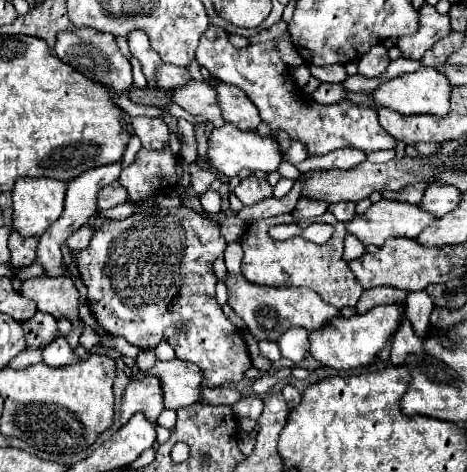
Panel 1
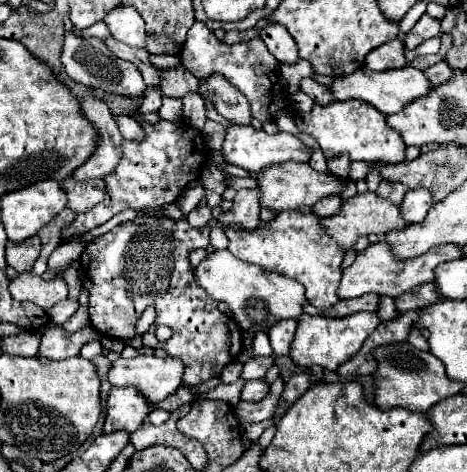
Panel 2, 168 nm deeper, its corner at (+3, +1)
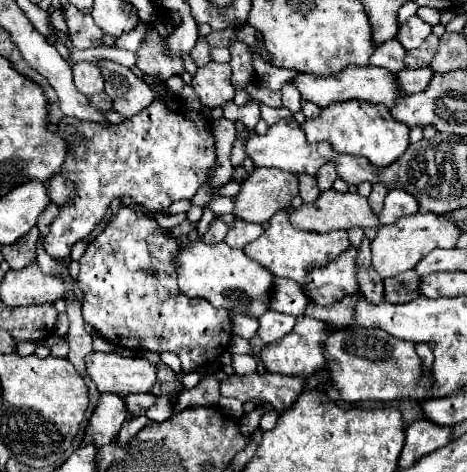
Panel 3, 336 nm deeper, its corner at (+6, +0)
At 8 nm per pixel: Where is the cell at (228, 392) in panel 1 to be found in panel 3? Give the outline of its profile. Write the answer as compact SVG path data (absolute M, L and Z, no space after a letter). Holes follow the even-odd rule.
M132 393L128 397L124 397L124 405L126 405L126 411L132 413L132 415L144 415L146 409L156 401L154 395L150 393Z

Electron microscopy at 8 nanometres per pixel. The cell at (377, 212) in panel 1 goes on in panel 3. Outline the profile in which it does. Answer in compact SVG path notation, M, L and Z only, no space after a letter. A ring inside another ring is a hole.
M334 189L330 191L322 191L320 197L310 205L310 203L302 203L300 207L284 207L284 211L288 213L288 221L304 231L316 231L316 233L328 233L334 229L350 229L350 227L378 227L378 215L372 213L366 197L362 197L360 193L338 193Z

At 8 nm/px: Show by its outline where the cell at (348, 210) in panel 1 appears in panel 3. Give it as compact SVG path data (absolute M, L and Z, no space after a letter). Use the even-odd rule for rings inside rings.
M298 173L298 189L300 189L300 197L306 201L306 203L312 203L316 201L316 197L320 195L320 189L316 185L316 177L312 175L306 175L306 173Z

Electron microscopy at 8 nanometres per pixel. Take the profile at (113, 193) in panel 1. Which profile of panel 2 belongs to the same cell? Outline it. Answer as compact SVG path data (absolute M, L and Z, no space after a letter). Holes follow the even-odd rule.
M67 178L63 182L63 190L67 192L67 206L75 212L87 212L105 200L107 188L103 180L91 180L91 184L75 184L75 180Z

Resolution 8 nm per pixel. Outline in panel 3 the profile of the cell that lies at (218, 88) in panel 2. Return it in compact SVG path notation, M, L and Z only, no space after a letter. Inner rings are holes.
M210 61L204 67L198 67L192 77L192 87L200 95L202 105L206 107L222 107L226 101L234 99L234 87L230 83L230 63Z

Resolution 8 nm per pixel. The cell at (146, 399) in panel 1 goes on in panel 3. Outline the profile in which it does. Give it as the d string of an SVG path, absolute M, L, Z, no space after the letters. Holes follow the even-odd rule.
M102 393L84 429L82 445L100 447L100 445L108 445L116 441L116 435L124 419L126 419L126 409L124 409L122 399L112 393Z

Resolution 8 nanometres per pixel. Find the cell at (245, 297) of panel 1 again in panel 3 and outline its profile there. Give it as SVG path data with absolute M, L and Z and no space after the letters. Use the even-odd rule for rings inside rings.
M188 241L180 243L180 253L174 257L178 263L178 287L188 297L202 297L214 307L224 307L232 313L244 313L250 317L260 317L268 309L272 273L266 267L260 267L256 261L248 259L242 249L232 249L222 243L204 243Z

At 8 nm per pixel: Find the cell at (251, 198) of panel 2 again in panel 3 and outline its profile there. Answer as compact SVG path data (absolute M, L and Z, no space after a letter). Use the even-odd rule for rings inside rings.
M234 221L234 227L228 231L228 235L226 235L224 241L226 241L230 247L242 249L242 247L246 247L250 241L258 239L262 233L264 233L264 227L262 227L262 225L254 225L254 223L246 223L246 221Z

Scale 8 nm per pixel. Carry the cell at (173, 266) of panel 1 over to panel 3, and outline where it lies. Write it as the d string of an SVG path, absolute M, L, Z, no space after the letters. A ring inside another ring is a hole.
M120 207L112 217L110 227L106 227L106 231L100 233L80 257L78 287L84 293L84 321L92 325L102 337L106 337L114 347L126 347L134 351L172 351L180 357L184 371L190 373L196 371L198 365L214 363L228 349L232 339L232 323L226 321L226 311L214 309L204 299L190 299L180 293L172 265L172 255L176 249L176 239L168 237L166 229L158 227L154 219L136 213L130 207Z

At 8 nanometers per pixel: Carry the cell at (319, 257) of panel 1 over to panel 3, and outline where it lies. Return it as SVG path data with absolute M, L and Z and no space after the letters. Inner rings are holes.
M278 211L268 221L268 229L264 229L264 233L256 241L252 241L248 247L244 247L244 253L250 259L264 265L276 277L288 277L288 279L298 281L302 285L304 277L312 269L326 265L328 261L332 261L332 257L338 257L348 247L350 247L350 243L348 243L346 231L336 229L336 231L328 231L328 233L322 233L322 235L314 233L314 231L300 231L300 229L294 229L288 223L288 217L286 217L284 211Z

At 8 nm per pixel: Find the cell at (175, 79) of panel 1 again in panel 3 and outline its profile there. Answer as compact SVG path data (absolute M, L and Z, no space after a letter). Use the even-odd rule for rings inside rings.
M70 3L62 5L64 11L64 21L68 25L70 41L76 49L88 49L88 47L100 47L102 45L102 31L94 23L90 13L82 13Z

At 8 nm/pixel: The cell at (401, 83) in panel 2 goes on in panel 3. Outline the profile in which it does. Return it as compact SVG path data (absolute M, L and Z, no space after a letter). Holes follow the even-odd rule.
M348 65L348 69L342 69L336 75L314 75L314 73L298 73L292 83L296 85L296 89L300 91L304 101L310 101L318 107L328 107L332 103L338 101L352 101L352 99L360 99L360 101L368 101L368 103L380 103L386 105L388 109L396 103L396 99L402 95L394 75L388 69L380 69L380 67L356 67L356 65Z

